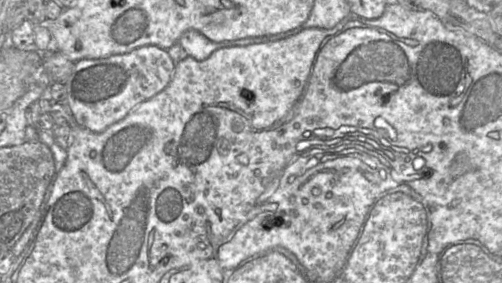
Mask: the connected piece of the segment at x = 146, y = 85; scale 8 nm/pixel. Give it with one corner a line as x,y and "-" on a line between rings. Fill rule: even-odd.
156,45
138,47
128,53
112,55
101,59
81,59
74,62
74,68
65,82
67,104
76,123
93,132
102,132
112,124
125,118
133,108
151,99
170,83
176,63
167,50

